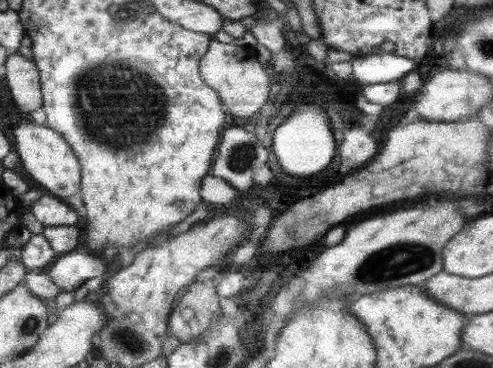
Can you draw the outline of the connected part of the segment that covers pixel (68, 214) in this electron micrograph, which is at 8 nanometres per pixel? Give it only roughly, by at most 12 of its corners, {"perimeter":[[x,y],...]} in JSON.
{"perimeter":[[40,197],[30,212],[42,226],[74,226],[63,199]]}

